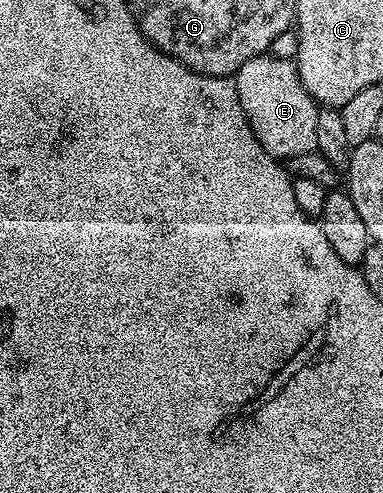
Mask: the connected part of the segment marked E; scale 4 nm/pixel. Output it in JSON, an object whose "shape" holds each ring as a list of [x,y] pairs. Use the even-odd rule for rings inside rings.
{"shape":[[[270,53],[258,54],[253,60],[245,60],[234,74],[239,103],[265,152],[280,160],[305,156],[305,152],[316,150],[320,107],[301,84],[298,65],[292,59],[290,62],[287,58],[271,57]]]}

